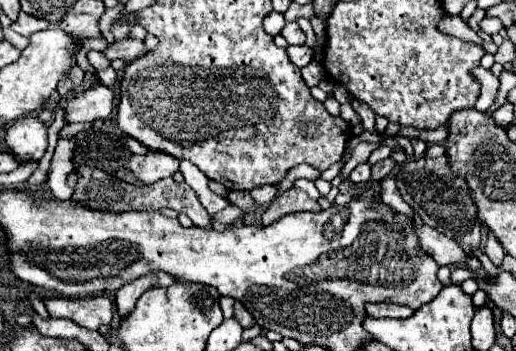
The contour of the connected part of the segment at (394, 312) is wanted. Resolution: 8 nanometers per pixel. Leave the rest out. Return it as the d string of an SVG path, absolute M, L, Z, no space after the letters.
M367 304L367 314L373 318L409 318L413 308L401 304Z

